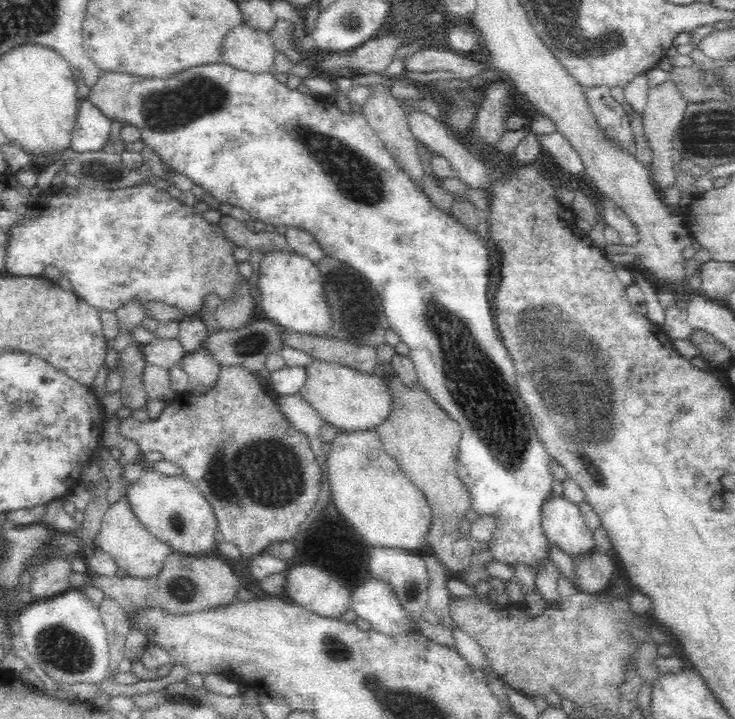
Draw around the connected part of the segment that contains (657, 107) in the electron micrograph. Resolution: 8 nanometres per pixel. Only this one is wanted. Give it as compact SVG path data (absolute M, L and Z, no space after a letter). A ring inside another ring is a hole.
M668 77L662 84L650 89L646 96L645 107L642 110L643 125L653 150L653 159L648 169L650 178L658 190L672 190L676 185L677 166L672 161L672 137L682 120L686 105L687 100L678 89L678 85Z

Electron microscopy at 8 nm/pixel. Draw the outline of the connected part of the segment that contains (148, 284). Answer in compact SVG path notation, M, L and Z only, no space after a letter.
M134 184L129 187L122 187L114 190L92 190L79 186L80 194L69 196L61 192L61 196L55 199L52 203L39 202L38 206L44 211L44 216L40 220L20 219L19 223L8 228L7 255L5 258L5 269L13 276L22 277L40 277L44 268L51 264L58 268L61 274L70 281L70 288L86 301L92 308L99 310L109 310L115 312L122 304L128 302L130 298L152 299L162 301L186 309L193 309L198 303L201 303L203 296L210 291L216 291L222 298L228 291L229 286L236 281L240 281L240 275L236 267L236 260L232 257L232 246L234 243L225 240L221 235L216 224L209 224L204 221L201 214L195 214L192 207L184 206L166 191L160 191L155 185L149 184Z

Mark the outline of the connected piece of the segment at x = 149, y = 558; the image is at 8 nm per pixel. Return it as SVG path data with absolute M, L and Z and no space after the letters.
M122 498L118 504L114 504L110 510L106 510L101 520L101 528L95 539L97 547L104 549L114 559L119 570L124 576L141 578L142 580L156 580L162 574L162 568L166 558L172 549L168 544L161 542L135 517L135 514L126 505L126 499Z

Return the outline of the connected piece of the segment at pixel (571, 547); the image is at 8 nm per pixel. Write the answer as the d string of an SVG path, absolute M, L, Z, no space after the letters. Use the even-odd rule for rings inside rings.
M564 497L550 498L542 510L542 523L551 546L573 561L599 554L593 532L583 521L579 508Z

